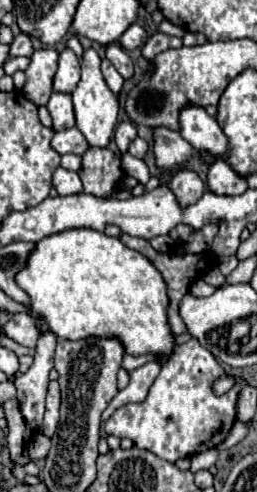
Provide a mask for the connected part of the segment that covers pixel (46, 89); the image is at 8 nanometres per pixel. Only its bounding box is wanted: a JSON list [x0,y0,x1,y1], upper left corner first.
[23,47,59,105]

